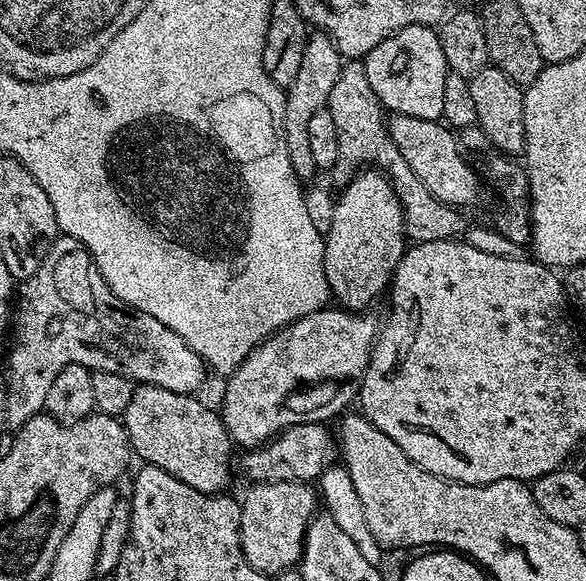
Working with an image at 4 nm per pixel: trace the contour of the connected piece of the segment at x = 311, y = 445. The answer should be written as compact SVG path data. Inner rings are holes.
M306 422L290 426L270 442L246 451L243 470L252 483L261 482L306 482L314 483L325 471L332 469L341 451L336 435L330 425L322 422Z

